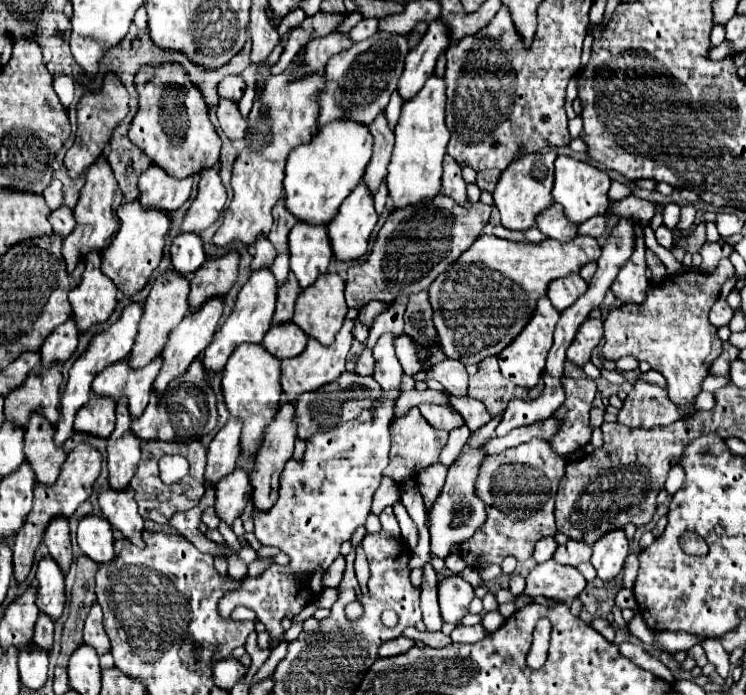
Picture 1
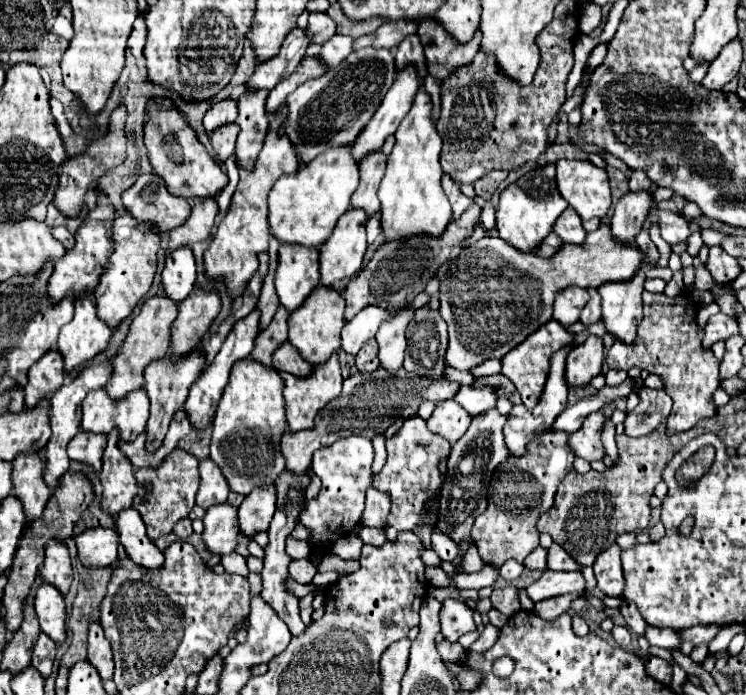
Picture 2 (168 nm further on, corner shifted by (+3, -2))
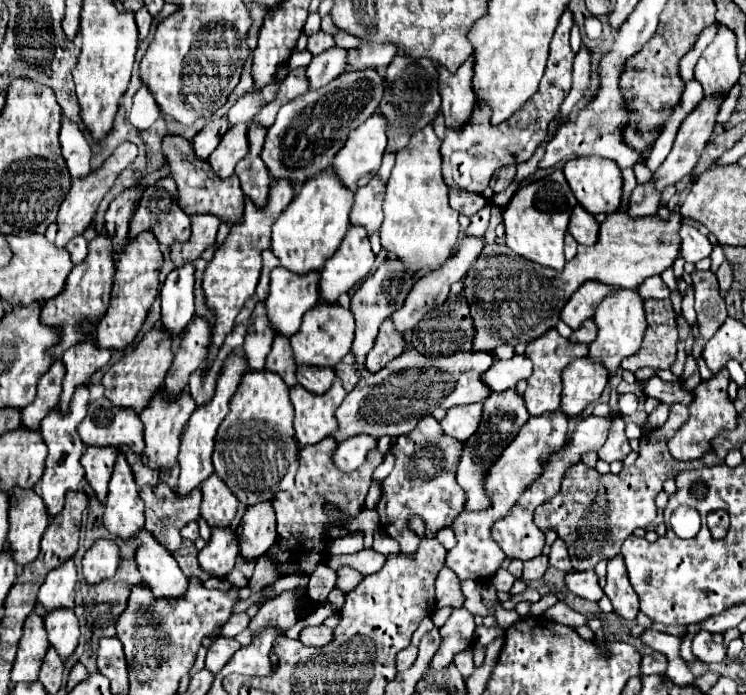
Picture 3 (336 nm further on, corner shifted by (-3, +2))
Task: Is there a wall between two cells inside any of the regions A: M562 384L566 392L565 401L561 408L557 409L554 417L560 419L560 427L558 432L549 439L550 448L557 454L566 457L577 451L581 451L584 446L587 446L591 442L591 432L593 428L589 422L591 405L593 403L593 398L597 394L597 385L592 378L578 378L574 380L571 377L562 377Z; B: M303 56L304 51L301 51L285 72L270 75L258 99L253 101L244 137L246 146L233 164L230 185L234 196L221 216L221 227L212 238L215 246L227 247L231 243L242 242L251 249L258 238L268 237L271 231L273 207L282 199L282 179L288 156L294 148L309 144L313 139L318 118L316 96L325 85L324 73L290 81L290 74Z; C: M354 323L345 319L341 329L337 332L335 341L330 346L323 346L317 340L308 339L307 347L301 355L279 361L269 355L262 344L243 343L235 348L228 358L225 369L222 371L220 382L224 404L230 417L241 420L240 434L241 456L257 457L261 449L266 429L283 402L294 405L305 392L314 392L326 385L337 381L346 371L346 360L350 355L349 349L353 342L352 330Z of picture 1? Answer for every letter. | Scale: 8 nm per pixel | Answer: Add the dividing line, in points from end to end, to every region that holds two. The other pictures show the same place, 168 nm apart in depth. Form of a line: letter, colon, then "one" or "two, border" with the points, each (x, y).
A: one
B: one
C: two, border (280, 361), (280, 384), (283, 392), (283, 401)

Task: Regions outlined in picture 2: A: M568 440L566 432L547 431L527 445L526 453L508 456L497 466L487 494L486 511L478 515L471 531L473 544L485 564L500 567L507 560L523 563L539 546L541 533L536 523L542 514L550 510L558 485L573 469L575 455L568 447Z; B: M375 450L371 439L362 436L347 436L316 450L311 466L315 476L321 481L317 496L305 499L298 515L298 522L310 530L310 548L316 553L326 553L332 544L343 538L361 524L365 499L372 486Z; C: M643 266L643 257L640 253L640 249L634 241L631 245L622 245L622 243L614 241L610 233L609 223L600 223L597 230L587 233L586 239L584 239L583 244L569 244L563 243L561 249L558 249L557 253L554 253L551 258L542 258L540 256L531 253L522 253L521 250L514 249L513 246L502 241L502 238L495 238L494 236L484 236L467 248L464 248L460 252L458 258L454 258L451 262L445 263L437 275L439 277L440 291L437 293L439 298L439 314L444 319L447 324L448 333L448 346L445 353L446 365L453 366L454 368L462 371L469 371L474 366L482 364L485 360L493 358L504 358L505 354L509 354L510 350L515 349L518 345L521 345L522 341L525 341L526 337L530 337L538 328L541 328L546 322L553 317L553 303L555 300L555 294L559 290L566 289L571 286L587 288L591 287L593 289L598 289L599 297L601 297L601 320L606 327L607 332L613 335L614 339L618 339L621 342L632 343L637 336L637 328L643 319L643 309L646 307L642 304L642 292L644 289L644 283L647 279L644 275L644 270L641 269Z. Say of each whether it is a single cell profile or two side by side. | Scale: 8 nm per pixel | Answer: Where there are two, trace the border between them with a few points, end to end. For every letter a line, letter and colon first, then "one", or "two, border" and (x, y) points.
A: one
B: one
C: two, border (640, 269), (628, 279), (607, 281), (597, 288)

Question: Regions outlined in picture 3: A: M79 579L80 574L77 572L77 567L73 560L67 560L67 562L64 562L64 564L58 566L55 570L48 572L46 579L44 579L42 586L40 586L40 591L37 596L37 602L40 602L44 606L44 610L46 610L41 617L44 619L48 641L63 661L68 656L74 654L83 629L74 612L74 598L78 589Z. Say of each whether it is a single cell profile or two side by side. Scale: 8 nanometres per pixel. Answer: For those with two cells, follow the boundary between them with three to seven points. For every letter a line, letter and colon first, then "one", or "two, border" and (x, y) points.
A: two, border (73, 609), (65, 607), (53, 609), (44, 619)

